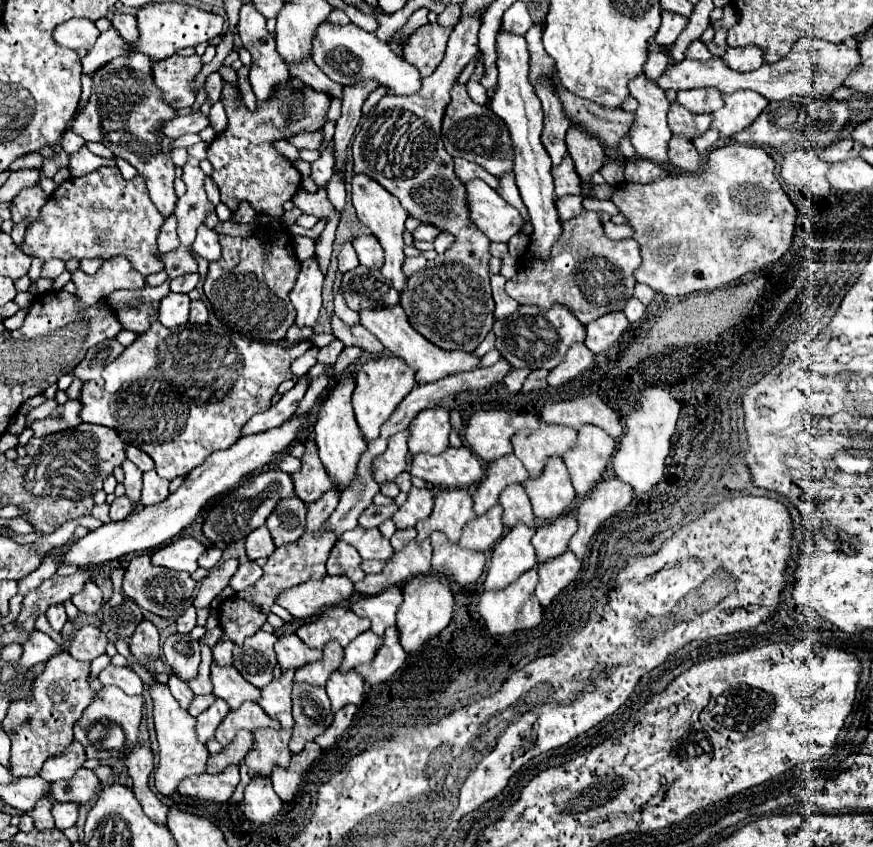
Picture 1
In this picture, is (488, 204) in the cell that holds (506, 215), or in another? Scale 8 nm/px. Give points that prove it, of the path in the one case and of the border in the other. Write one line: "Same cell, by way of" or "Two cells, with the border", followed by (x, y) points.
Same cell, by way of (497, 212)

